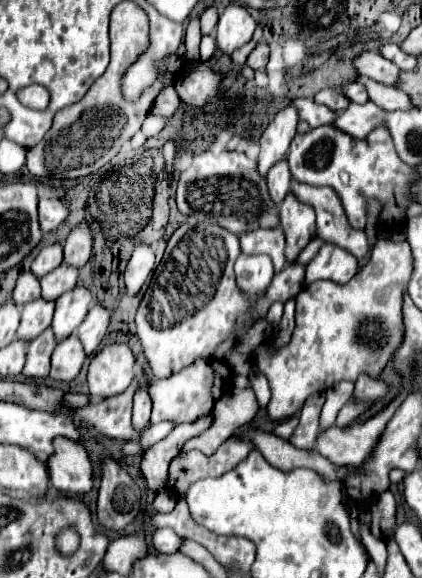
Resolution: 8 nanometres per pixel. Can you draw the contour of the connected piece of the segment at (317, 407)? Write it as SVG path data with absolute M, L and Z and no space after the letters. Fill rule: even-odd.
M314 394L304 404L304 408L300 412L300 424L290 438L290 442L296 448L308 448L308 450L314 448L316 436L318 436L318 416L320 416L322 404L324 404L324 394Z

